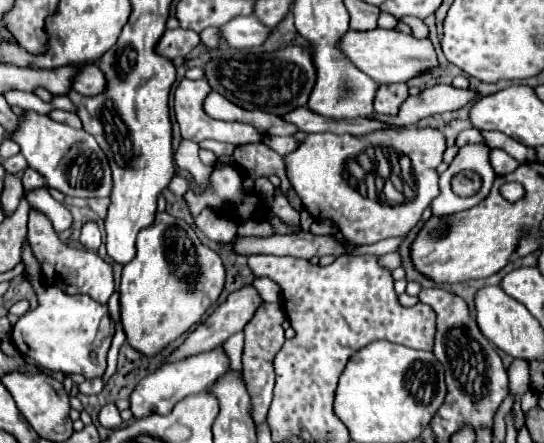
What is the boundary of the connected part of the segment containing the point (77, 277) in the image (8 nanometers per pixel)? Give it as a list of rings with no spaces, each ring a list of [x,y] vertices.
[[[32,210],[28,214],[28,240],[32,240],[32,252],[38,258],[42,266],[42,278],[48,286],[56,286],[64,290],[66,294],[88,294],[100,304],[106,304],[108,298],[114,292],[114,280],[112,280],[112,268],[94,252],[88,252],[86,248],[68,248],[62,244],[58,234],[54,232],[52,224],[46,222],[46,214],[40,210]]]

